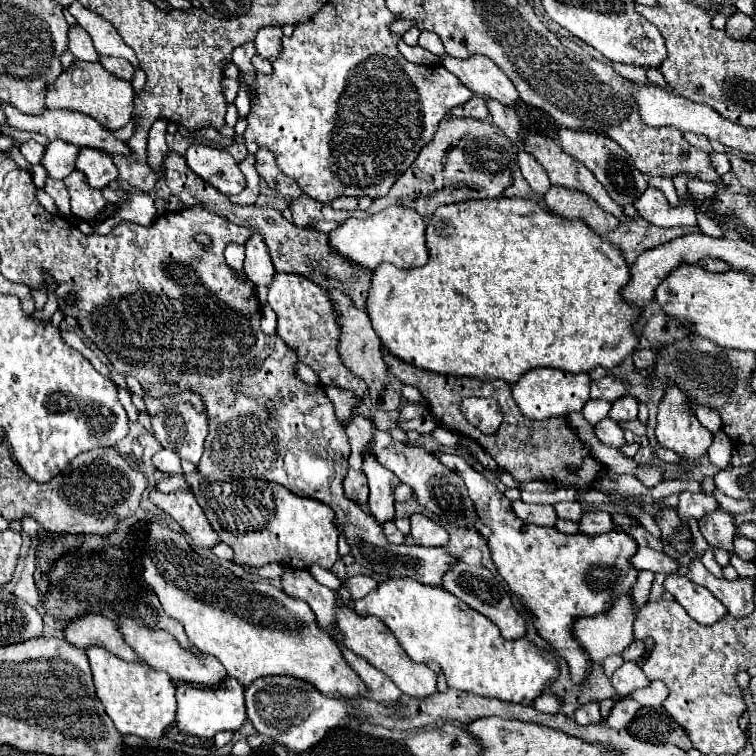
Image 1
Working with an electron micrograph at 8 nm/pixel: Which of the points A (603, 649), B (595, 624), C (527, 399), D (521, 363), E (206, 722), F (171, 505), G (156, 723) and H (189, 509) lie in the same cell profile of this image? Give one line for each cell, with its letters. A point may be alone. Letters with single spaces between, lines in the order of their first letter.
A B
C
D
E
F H
G

